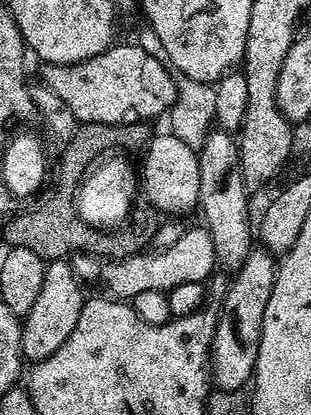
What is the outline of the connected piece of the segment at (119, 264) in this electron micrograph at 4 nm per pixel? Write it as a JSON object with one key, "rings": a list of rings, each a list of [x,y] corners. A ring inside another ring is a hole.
{"rings":[[[197,223],[194,229],[186,228],[181,237],[175,239],[175,243],[165,245],[162,250],[162,253],[153,253],[154,251],[137,253],[134,257],[105,264],[96,257],[77,255],[72,258],[71,264],[82,282],[86,283],[101,277],[102,283],[110,289],[108,292],[117,299],[131,299],[143,291],[155,291],[167,295],[175,287],[179,287],[179,283],[205,283],[212,275],[213,268],[216,270],[219,265],[211,235],[201,223]]]}

